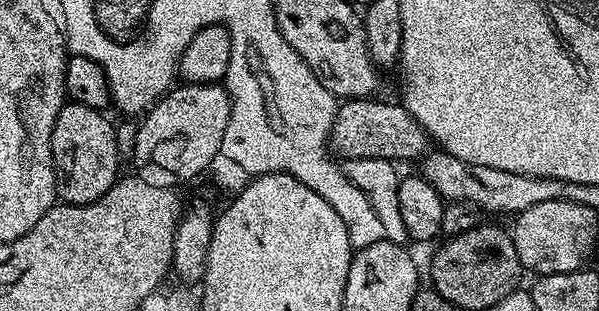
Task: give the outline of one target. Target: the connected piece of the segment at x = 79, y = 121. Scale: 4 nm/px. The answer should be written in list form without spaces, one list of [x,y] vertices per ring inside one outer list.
[[[68,102],[56,116],[52,165],[56,171],[56,194],[63,203],[89,204],[116,185],[116,171],[122,168],[122,163],[116,149],[116,129],[104,115],[99,108]]]

